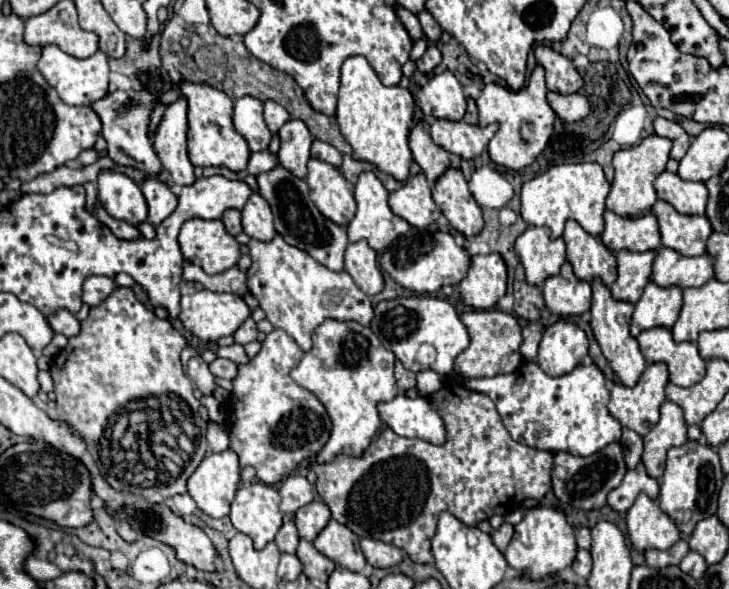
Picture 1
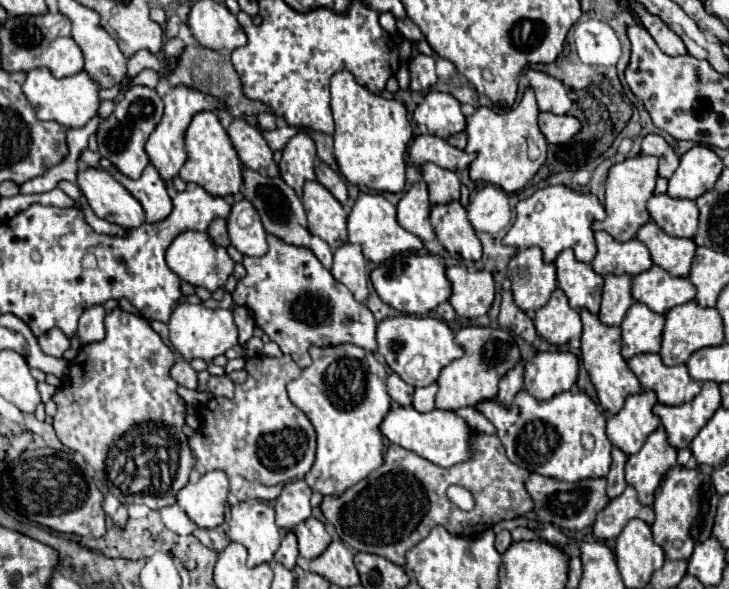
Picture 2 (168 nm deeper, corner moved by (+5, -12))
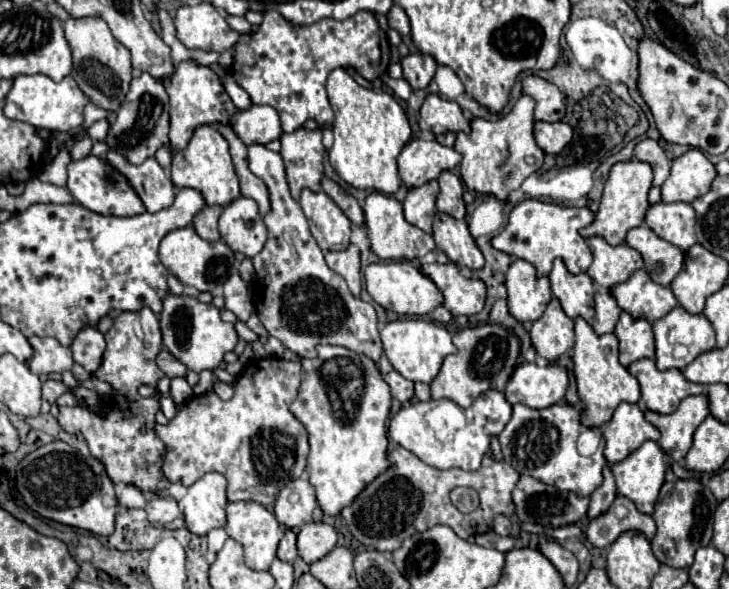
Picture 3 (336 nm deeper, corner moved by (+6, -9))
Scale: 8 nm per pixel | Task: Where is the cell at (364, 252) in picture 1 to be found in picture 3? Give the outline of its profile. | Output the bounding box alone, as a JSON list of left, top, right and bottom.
[326,245,362,297]

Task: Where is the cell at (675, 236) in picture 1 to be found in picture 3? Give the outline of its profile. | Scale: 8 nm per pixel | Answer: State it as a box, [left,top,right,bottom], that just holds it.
[626,225,684,285]

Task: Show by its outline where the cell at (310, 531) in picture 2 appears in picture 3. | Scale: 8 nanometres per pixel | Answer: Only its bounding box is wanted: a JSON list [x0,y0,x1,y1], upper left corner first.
[298,521,338,563]

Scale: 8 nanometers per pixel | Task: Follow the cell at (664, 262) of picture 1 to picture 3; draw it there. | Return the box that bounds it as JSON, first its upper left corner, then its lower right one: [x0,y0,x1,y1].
[612,269,678,321]

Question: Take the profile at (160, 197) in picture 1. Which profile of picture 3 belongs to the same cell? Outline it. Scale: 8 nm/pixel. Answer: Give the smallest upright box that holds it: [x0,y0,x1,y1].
[106,151,174,213]

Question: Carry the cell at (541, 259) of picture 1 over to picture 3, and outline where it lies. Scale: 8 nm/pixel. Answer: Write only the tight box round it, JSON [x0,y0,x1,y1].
[504,259,552,323]

